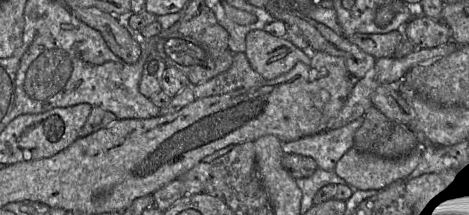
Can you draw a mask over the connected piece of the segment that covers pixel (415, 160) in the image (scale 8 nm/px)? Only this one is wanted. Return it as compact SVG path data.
M349 150L337 163L335 173L353 190L363 191L364 199L378 194L391 184L414 179L426 172L426 162L420 152L408 158L390 162Z

